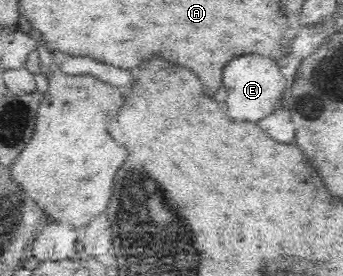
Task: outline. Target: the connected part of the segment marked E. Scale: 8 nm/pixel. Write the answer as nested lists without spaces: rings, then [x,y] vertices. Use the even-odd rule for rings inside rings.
[[[238,57],[228,63],[228,69],[224,69],[224,87],[228,91],[228,111],[230,117],[238,121],[260,121],[268,115],[272,115],[276,109],[282,107],[282,95],[288,87],[284,83],[284,76],[278,71],[275,61],[268,61],[264,57]]]

